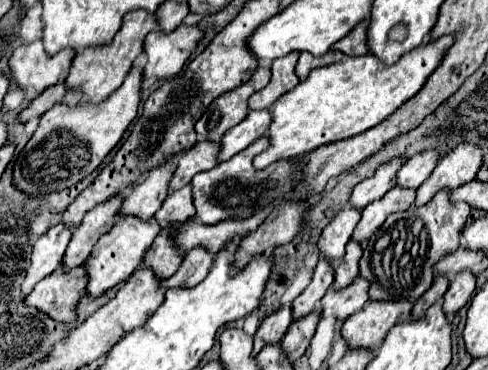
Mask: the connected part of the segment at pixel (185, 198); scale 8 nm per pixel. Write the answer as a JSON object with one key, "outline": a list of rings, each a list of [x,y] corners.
{"outline":[[[190,184],[170,192],[168,198],[164,200],[162,208],[154,214],[154,218],[160,222],[160,226],[170,224],[170,222],[184,222],[194,216],[194,204],[192,204],[192,188]]]}

